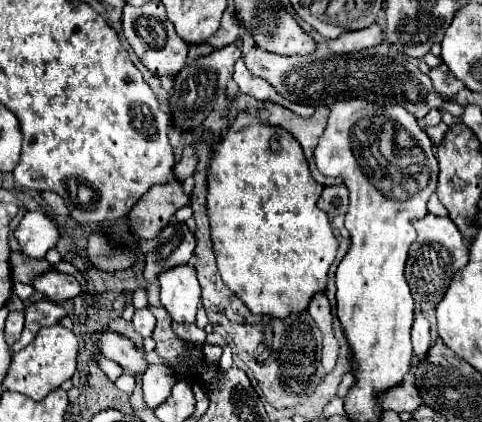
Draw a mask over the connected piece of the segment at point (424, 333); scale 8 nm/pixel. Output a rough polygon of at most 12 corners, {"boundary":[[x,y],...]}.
{"boundary":[[422,313],[412,325],[412,345],[424,359],[432,345],[430,325]]}

